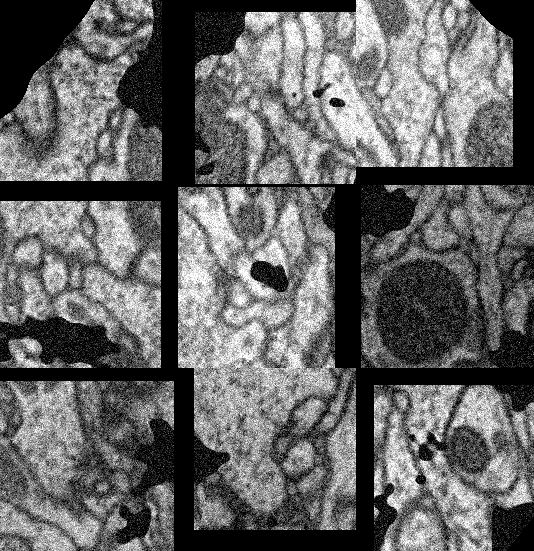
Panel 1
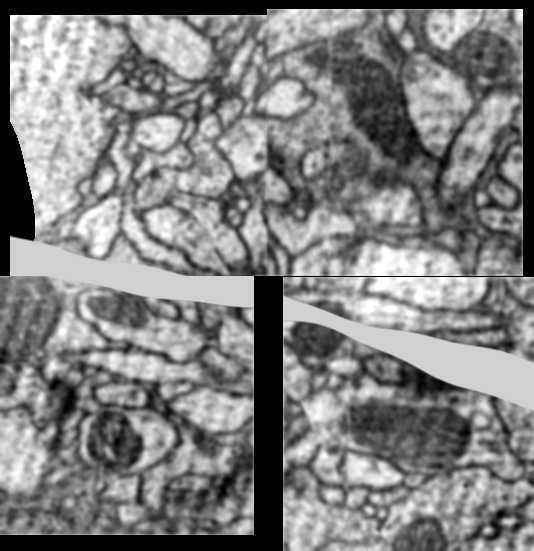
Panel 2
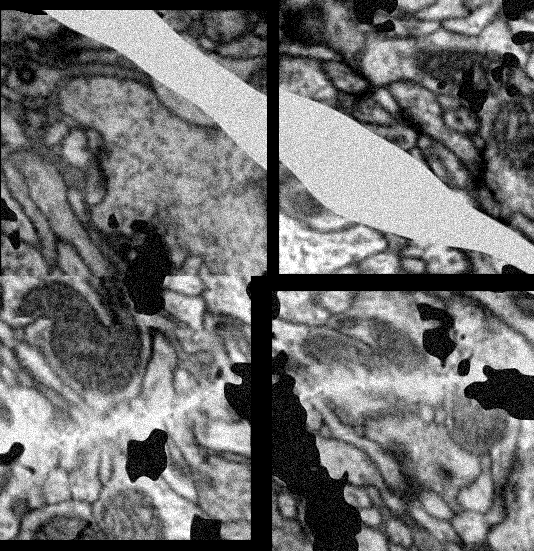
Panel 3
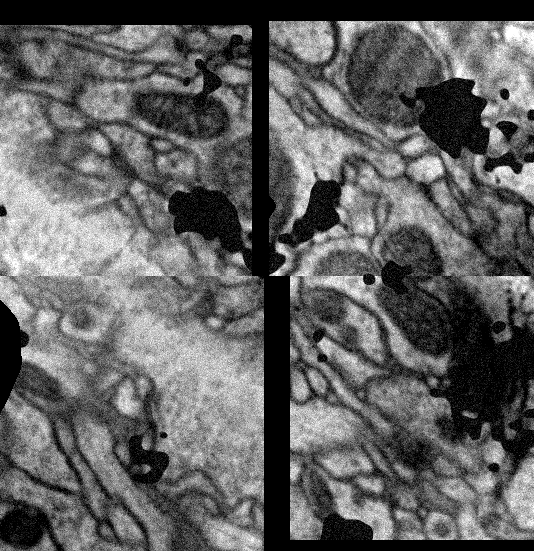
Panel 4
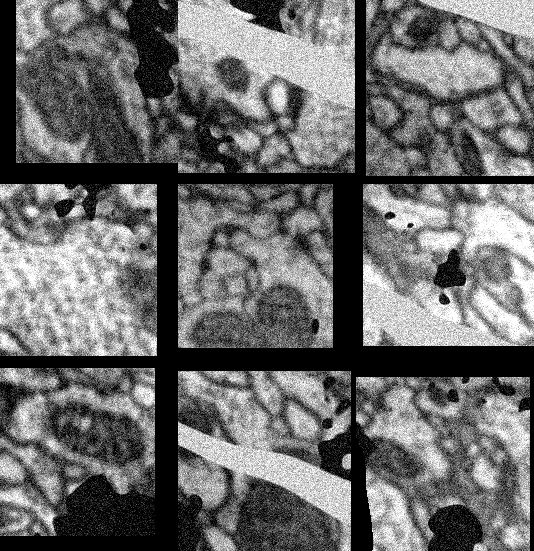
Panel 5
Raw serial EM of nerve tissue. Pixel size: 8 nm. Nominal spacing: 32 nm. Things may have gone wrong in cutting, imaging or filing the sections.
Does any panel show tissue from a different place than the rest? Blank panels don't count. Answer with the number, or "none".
2

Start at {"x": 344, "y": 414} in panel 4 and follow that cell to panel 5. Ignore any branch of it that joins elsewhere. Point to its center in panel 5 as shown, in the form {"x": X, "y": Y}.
{"x": 451, "y": 77}

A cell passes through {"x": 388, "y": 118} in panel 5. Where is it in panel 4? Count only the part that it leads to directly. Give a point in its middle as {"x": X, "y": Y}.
{"x": 483, "y": 222}

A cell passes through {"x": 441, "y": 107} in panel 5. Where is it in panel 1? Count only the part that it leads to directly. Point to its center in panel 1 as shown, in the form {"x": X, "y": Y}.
{"x": 381, "y": 88}

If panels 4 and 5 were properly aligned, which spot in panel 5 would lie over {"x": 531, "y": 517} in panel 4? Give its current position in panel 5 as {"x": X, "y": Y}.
{"x": 316, "y": 155}

